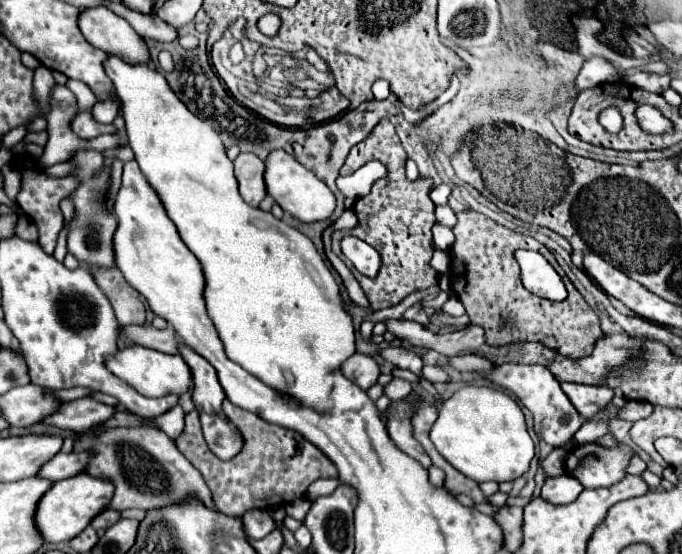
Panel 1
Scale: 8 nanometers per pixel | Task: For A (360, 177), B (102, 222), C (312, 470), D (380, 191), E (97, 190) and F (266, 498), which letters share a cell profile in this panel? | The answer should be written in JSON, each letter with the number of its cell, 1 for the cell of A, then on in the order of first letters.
{"A":1,"B":2,"C":3,"D":4,"E":2,"F":3}

